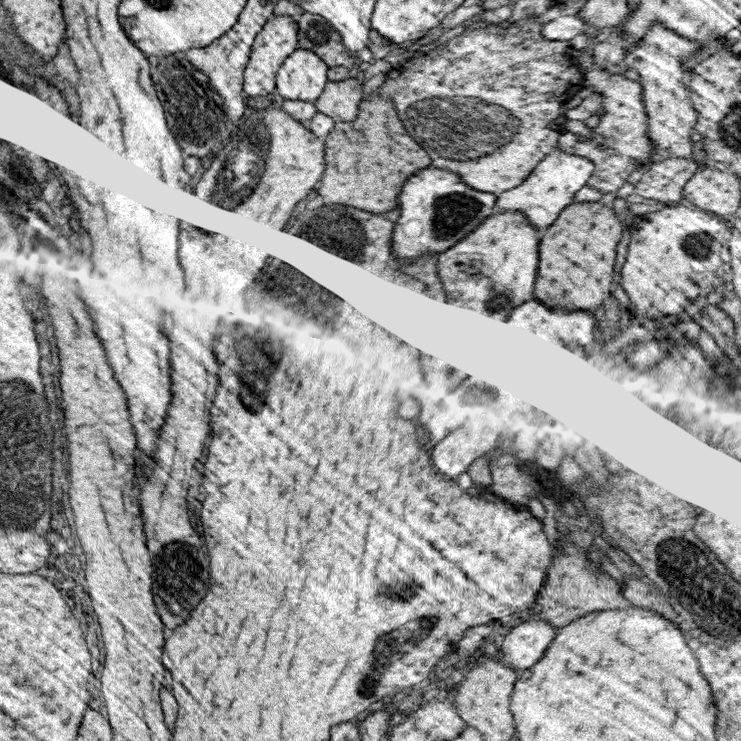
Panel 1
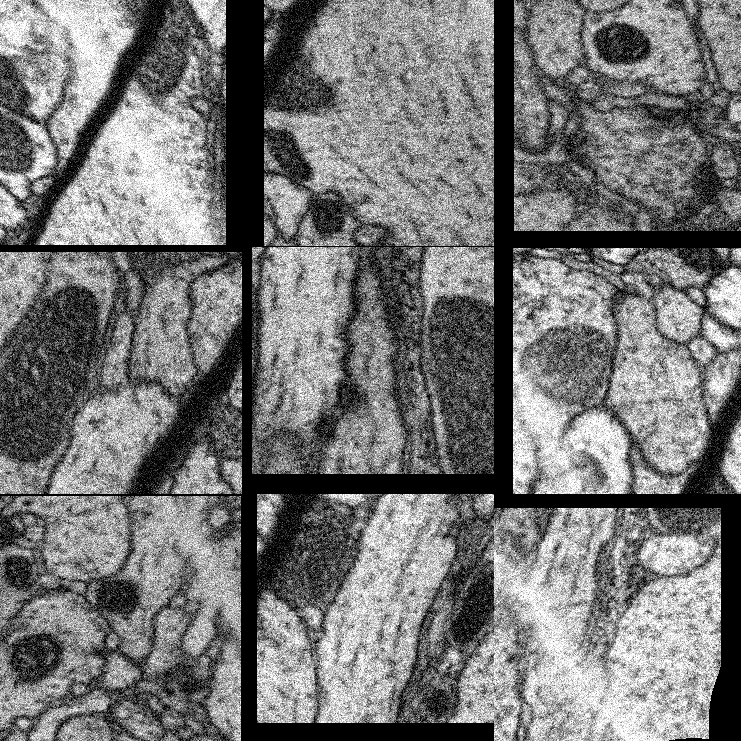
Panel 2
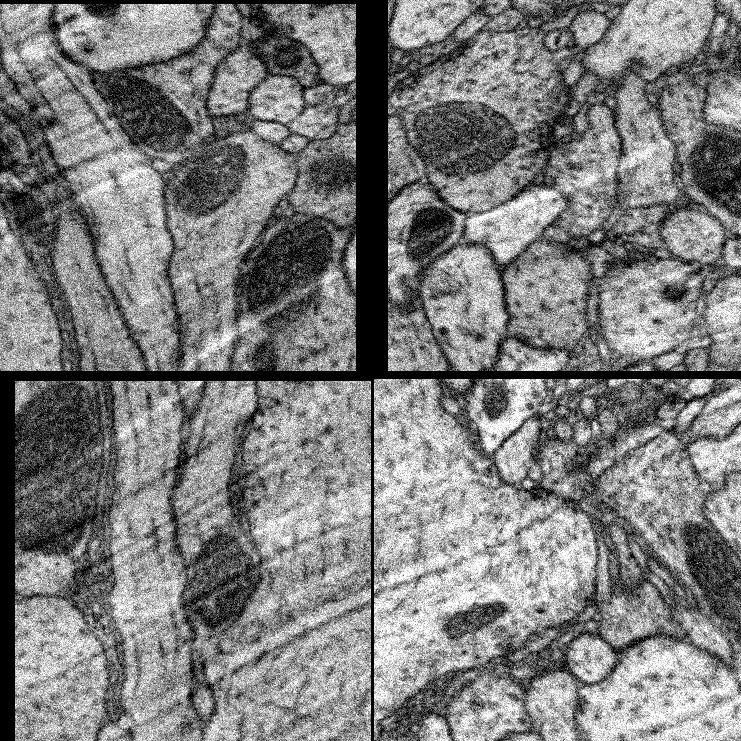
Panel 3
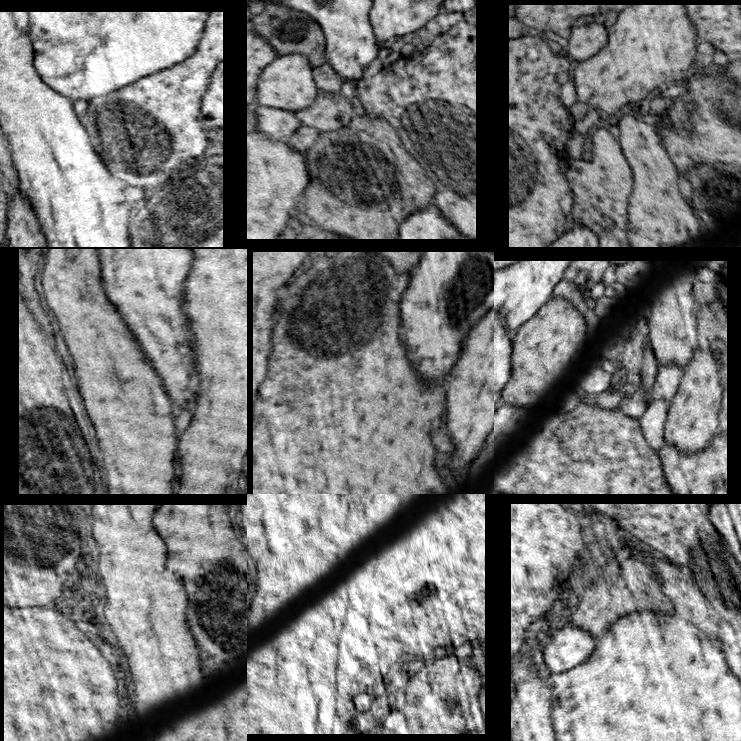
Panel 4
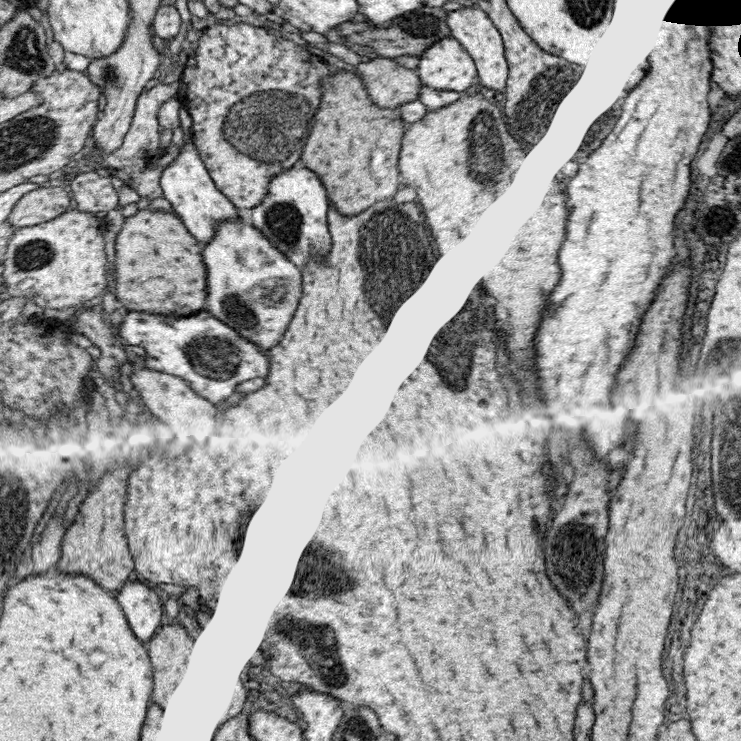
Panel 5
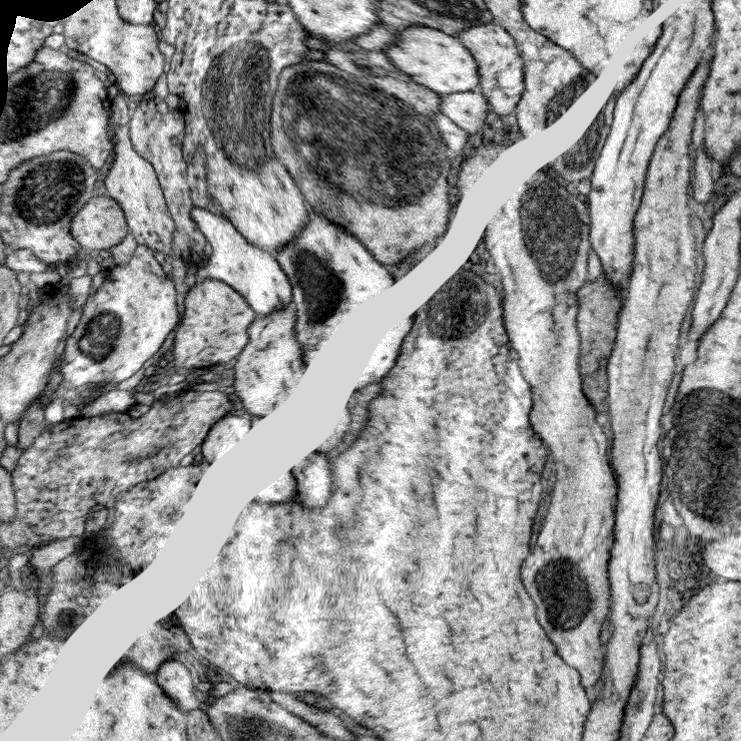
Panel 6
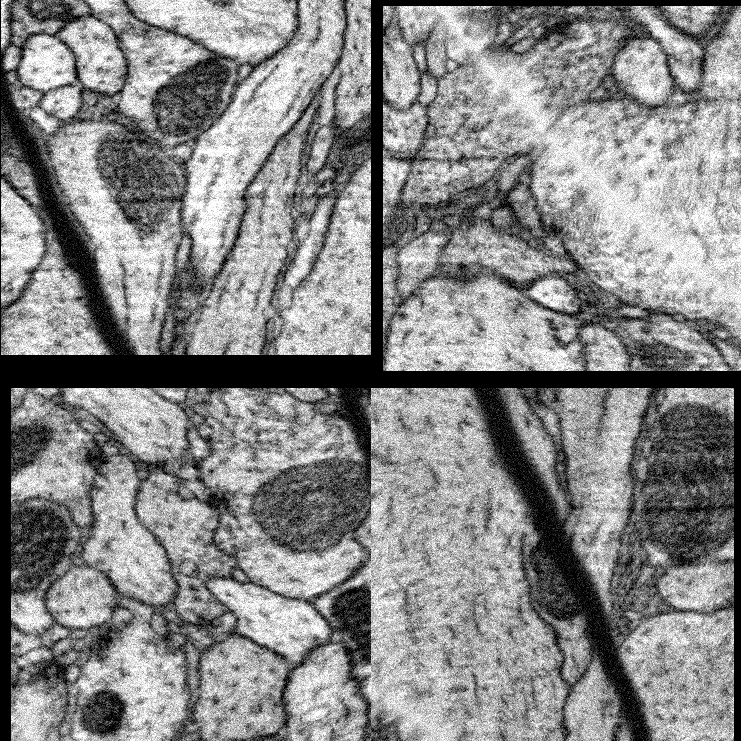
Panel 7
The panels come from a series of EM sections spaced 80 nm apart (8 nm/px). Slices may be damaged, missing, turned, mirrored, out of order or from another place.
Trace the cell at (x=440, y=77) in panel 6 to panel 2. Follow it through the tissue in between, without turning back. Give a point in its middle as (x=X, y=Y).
(x=732, y=297)

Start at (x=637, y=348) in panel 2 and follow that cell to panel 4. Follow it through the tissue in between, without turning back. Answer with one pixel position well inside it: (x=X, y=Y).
(x=371, y=159)

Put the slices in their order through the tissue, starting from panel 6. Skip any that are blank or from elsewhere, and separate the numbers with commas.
6, 7, 4, 3, 1, 5, 2

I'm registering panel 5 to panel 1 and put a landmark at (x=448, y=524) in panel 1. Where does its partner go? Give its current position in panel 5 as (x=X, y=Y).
(x=215, y=477)

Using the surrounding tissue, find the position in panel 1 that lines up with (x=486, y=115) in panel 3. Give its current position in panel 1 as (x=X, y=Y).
(x=480, y=107)

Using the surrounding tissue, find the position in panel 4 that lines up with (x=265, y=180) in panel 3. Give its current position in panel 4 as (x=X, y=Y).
(x=276, y=177)

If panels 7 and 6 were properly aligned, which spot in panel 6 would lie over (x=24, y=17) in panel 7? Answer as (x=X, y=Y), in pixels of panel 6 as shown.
(x=402, y=1)

